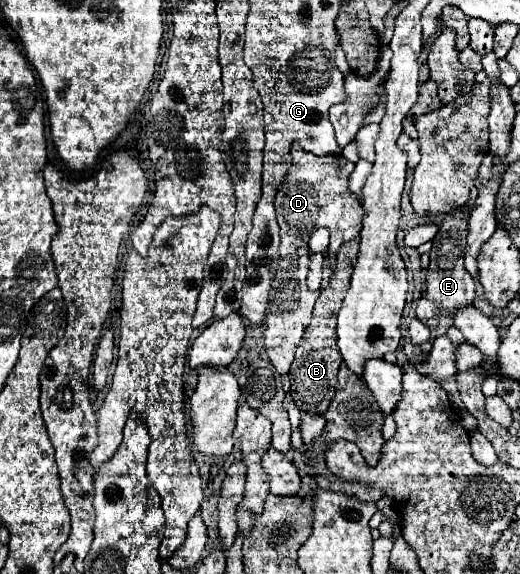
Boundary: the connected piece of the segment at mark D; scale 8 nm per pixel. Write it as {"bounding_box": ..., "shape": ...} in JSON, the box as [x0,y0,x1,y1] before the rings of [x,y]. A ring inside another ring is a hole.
{"bounding_box":[262,143,363,375],"shape":[[[293,143],[291,157],[293,157],[293,165],[289,169],[289,175],[281,183],[275,197],[277,221],[281,227],[279,265],[277,265],[277,273],[273,275],[271,293],[269,293],[271,297],[269,311],[265,313],[265,323],[262,327],[267,355],[273,367],[281,375],[289,371],[295,349],[312,317],[313,305],[322,289],[329,284],[332,265],[336,263],[336,253],[342,244],[354,240],[360,234],[361,215],[363,215],[361,201],[347,189],[347,179],[355,167],[351,161],[347,161],[341,155],[317,157],[313,153],[303,151],[299,143]],[[319,227],[329,229],[331,238],[328,254],[325,255],[321,287],[317,291],[311,291],[305,281],[309,273],[309,257],[311,257],[309,237]]]}

